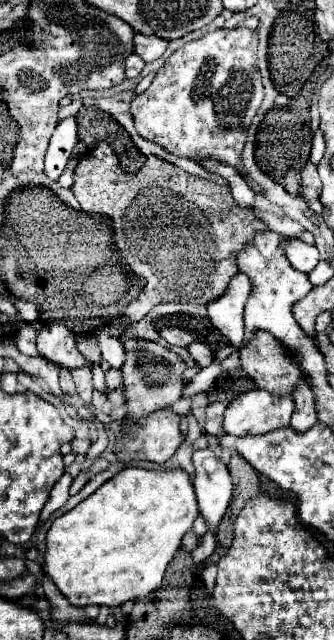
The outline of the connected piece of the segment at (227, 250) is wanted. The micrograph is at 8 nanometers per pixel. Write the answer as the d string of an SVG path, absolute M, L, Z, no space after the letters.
M98 143L94 149L88 151L86 157L80 159L74 171L72 193L76 195L82 211L102 213L112 219L112 227L116 233L116 249L120 251L122 261L130 267L130 271L136 277L146 279L146 285L140 291L140 295L134 301L130 301L108 325L110 335L116 339L124 337L128 323L140 321L152 307L160 303L200 301L200 305L204 305L206 299L216 299L216 295L224 295L224 287L228 287L232 275L240 273L236 255L244 247L248 247L248 243L252 243L256 231L268 229L266 223L254 217L252 209L240 207L234 201L228 185L218 185L208 179L192 177L176 165L166 163L154 155L146 159L138 173L126 173L122 171L118 157L112 153L112 147L108 143Z

